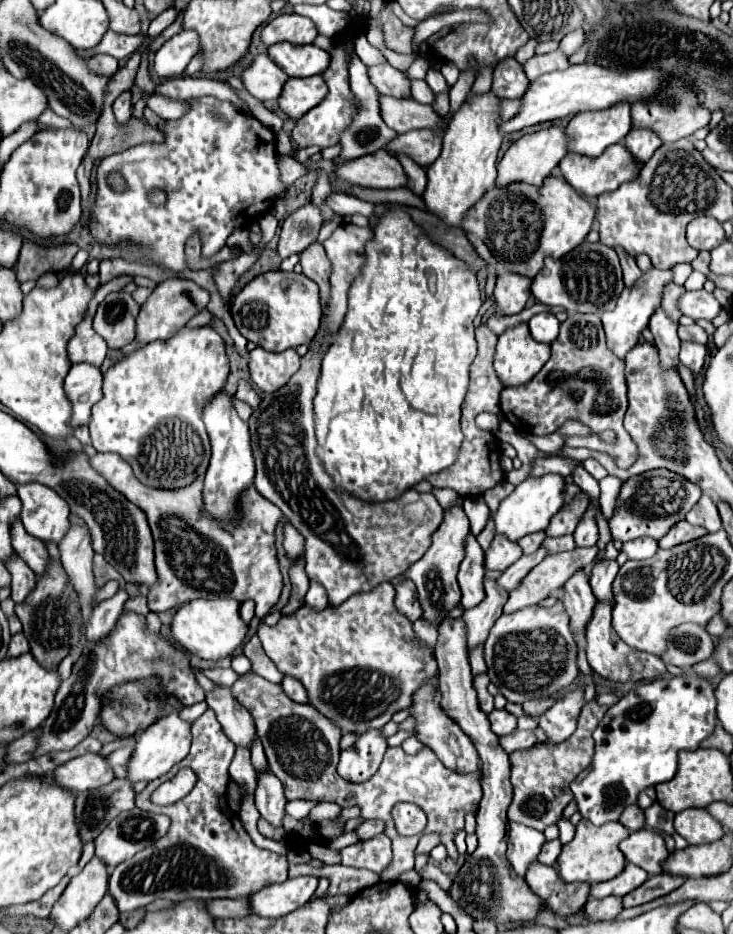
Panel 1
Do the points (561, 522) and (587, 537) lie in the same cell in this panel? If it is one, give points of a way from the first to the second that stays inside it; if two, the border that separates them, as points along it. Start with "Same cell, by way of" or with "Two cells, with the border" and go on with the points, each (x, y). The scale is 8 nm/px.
Two cells, with the border (573, 535), (579, 520), (581, 520), (583, 514), (591, 505)

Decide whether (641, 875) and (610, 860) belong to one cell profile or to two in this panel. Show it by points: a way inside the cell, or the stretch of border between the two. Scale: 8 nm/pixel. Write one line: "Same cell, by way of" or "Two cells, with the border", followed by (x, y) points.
Two cells, with the border (590, 885), (594, 883), (606, 882), (611, 878), (616, 878), (617, 874), (620, 874), (624, 870), (626, 862)

